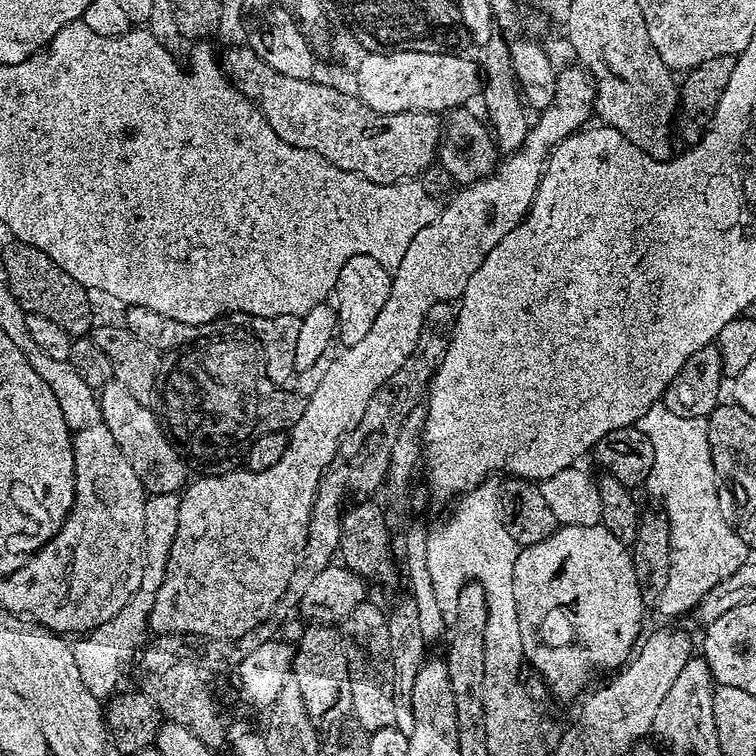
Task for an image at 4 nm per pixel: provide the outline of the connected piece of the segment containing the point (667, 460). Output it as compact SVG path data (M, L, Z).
M653 410L642 414L639 428L646 438L650 438L650 446L654 446L654 466L648 475L646 491L652 496L660 496L659 507L670 522L670 578L666 582L666 590L656 599L655 611L665 612L672 616L675 612L688 612L699 605L702 597L714 586L718 586L734 570L749 563L750 549L742 542L735 527L724 517L720 509L720 492L716 489L718 477L712 461L712 451L708 441L707 419L687 420L667 410Z

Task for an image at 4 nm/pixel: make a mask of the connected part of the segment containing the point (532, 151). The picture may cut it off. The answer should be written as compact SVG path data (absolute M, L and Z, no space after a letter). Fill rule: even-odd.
M579 66L564 69L561 67L556 74L554 102L549 108L543 109L537 115L540 117L537 118L536 125L532 129L529 127L523 133L523 140L519 151L505 155L500 163L496 165L496 169L494 169L492 175L486 177L486 179L475 180L473 184L463 185L459 189L460 193L457 191L447 201L449 204L447 205L445 203L441 207L440 215L434 218L434 222L430 222L430 226L424 227L415 236L414 242L410 242L410 247L407 248L405 256L402 257L402 262L398 262L395 272L392 273L390 298L386 298L386 306L382 306L378 318L374 318L374 327L359 342L354 342L354 346L350 346L349 348L341 347L339 349L340 352L337 351L333 355L329 372L322 377L322 383L318 386L318 390L314 390L314 394L307 397L302 418L298 418L298 422L290 429L288 445L282 454L282 458L278 458L278 462L274 462L274 466L270 466L261 472L239 470L237 472L227 472L221 476L201 475L199 478L193 479L183 489L182 495L180 496L180 505L178 506L178 528L174 534L174 542L170 546L170 558L166 566L166 574L162 578L162 586L158 586L158 596L154 598L154 606L150 610L150 618L148 619L148 627L153 633L159 634L160 636L171 636L185 632L188 636L217 636L220 642L227 642L242 637L247 631L254 630L255 627L271 617L276 603L283 598L283 592L286 591L286 584L290 581L290 574L293 573L294 568L301 559L302 545L308 540L308 525L312 523L312 507L316 501L318 482L324 477L324 469L328 468L330 462L335 458L336 451L340 448L341 440L362 422L362 414L366 414L366 406L370 406L370 398L374 394L374 390L378 390L378 386L382 386L382 382L386 382L386 378L391 378L393 374L398 374L398 370L402 370L402 366L406 366L406 358L410 358L410 354L414 354L414 346L418 346L418 338L420 337L424 320L428 317L428 311L441 302L459 301L466 290L466 282L470 282L470 278L474 278L474 270L478 270L478 266L482 266L482 262L486 262L486 254L490 254L490 250L494 250L494 246L498 246L498 242L502 242L502 238L506 238L506 234L510 234L510 230L514 230L514 226L518 226L526 213L532 209L532 199L538 190L540 176L544 172L544 165L547 164L549 156L552 155L553 148L561 140L565 140L568 136L572 136L574 133L581 131L591 121L588 119L594 116L595 102L596 85L588 69Z

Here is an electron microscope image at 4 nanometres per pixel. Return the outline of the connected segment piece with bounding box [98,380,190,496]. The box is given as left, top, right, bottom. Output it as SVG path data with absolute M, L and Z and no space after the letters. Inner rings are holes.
M111 380L104 383L104 387L99 389L98 399L100 401L100 419L114 434L114 442L126 454L130 466L134 466L134 474L138 474L138 482L142 482L145 493L157 496L158 494L170 494L171 492L179 493L185 487L189 474L182 470L180 461L176 460L172 449L164 443L163 436L156 431L156 425L152 422L151 416L144 412L143 408L136 407L135 401L128 397L119 385L114 384ZM124 404L124 426L120 428L120 422L116 422L116 410L118 406Z

